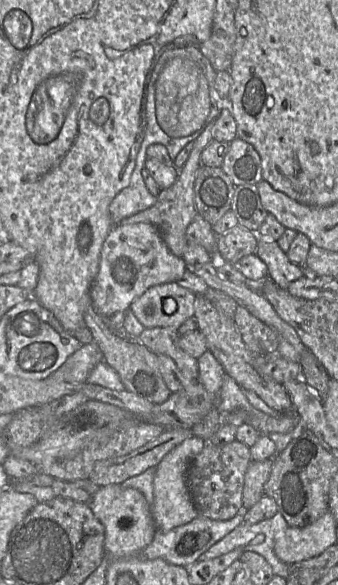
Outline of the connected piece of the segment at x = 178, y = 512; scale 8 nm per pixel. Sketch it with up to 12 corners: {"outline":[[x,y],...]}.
{"outline":[[192,436],[156,466],[150,509],[168,532],[198,517],[187,488]]}

